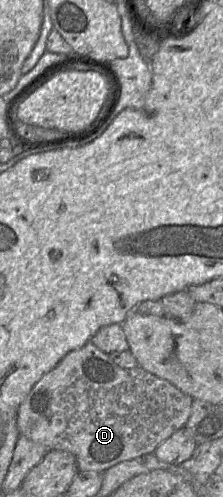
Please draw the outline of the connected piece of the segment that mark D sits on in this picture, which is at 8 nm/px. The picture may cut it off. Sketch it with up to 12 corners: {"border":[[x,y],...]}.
{"border":[[89,341],[19,435],[103,473],[185,427],[193,398]]}

